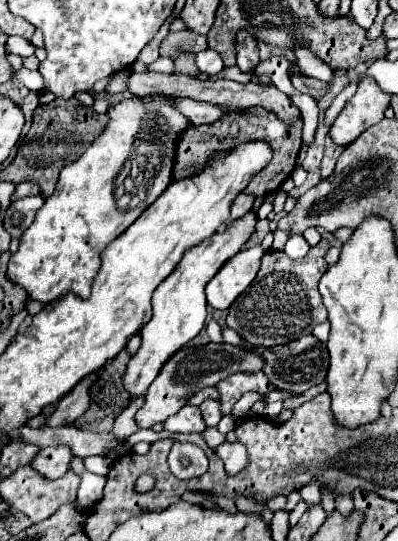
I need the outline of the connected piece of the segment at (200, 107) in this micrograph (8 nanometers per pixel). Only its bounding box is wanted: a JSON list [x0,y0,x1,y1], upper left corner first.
[178,99,228,125]

